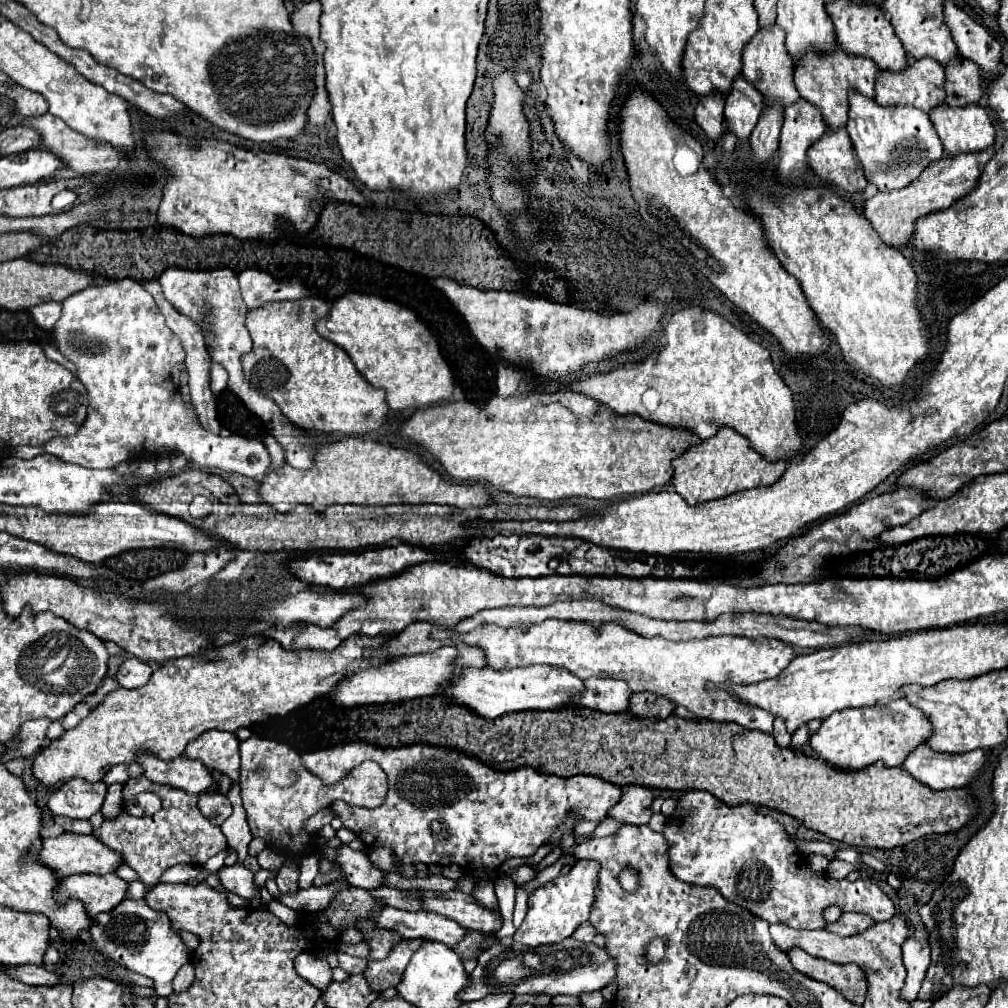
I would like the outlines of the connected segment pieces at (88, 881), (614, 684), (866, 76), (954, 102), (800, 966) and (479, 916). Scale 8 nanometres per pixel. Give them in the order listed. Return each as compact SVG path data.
M114 872L96 876L96 874L84 874L84 876L68 876L58 880L54 888L54 898L58 902L68 900L80 900L86 906L86 914L94 918L100 912L108 912L126 898L128 882L118 878Z
M588 678L586 698L580 706L600 710L600 712L624 712L628 708L628 698L632 690L624 680L614 678Z
M838 46L838 50L834 50L834 54L830 54L830 58L810 58L810 62L806 62L806 66L802 66L802 70L798 70L798 74L794 74L794 82L796 82L800 96L820 110L826 126L830 130L838 130L838 128L846 128L846 122L848 122L850 90L860 92L862 96L874 100L876 74L878 74L878 66L874 66L872 60L848 56Z
M956 58L946 66L946 104L962 108L968 104L978 104L982 96L982 78L974 62Z
M792 948L786 952L792 966L802 972L808 978L816 978L834 990L838 990L842 996L846 996L852 1004L862 1004L866 996L866 976L862 970L854 964L832 964L820 958L814 958L806 954L802 948Z
M416 890L422 910L442 914L464 928L474 930L500 930L502 922L494 918L492 910L486 910L474 902L470 894L460 890L434 892L434 890Z

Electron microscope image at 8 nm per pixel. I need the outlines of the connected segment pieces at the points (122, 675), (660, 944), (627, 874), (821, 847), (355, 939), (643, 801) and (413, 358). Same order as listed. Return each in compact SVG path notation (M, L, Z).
M128 658L118 668L116 680L122 688L140 688L142 684L146 684L150 674L152 674L152 668L146 662L142 662L138 658Z
M654 938L654 940L646 946L646 962L658 964L658 962L664 958L666 944L668 944L668 940L664 940L664 938Z
M626 868L620 872L620 886L626 890L626 892L636 892L638 886L640 886L640 878L638 878L638 872L634 872L634 868Z
M796 840L796 846L802 854L822 854L828 860L834 860L836 852L838 852L838 848L832 842L802 842L802 840Z
M352 927L342 932L339 937L340 943L357 944L363 939L363 935L360 930Z
M626 786L622 788L622 800L618 802L618 806L614 806L610 810L610 818L622 820L626 824L648 824L652 812L650 812L650 804L652 804L652 794L646 786Z
M350 292L332 304L326 318L316 320L316 330L322 338L344 348L358 372L374 388L382 388L386 392L386 402L392 410L446 400L454 390L452 372L442 358L432 332L410 308L392 300Z

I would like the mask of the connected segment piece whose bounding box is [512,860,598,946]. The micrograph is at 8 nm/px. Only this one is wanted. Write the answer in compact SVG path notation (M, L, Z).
M578 860L568 874L560 874L542 888L538 888L528 900L528 914L522 926L512 936L514 942L524 946L540 946L562 942L564 938L572 936L576 926L588 920L588 912L594 902L596 878L598 878L598 862Z

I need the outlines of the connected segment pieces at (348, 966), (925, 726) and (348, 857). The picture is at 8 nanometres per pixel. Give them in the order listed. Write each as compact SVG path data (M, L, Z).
M336 952L336 956L338 956L338 962L340 962L340 968L346 970L348 974L362 974L362 970L366 968L362 958L354 958L354 956L344 954L344 952Z
M900 698L900 700L892 700L886 706L850 708L850 710L834 712L826 720L822 720L822 726L810 736L810 748L814 750L814 754L820 760L830 764L832 768L856 772L856 770L864 770L864 768L876 764L878 760L882 760L884 766L900 766L902 758L906 758L906 754L910 750L914 750L914 746L922 744L926 740L926 736L930 736L930 722L928 722L928 718L920 710L910 706L904 698Z
M348 844L336 848L336 862L342 866L346 880L358 888L378 888L382 886L382 872L372 866L364 852L352 850Z

